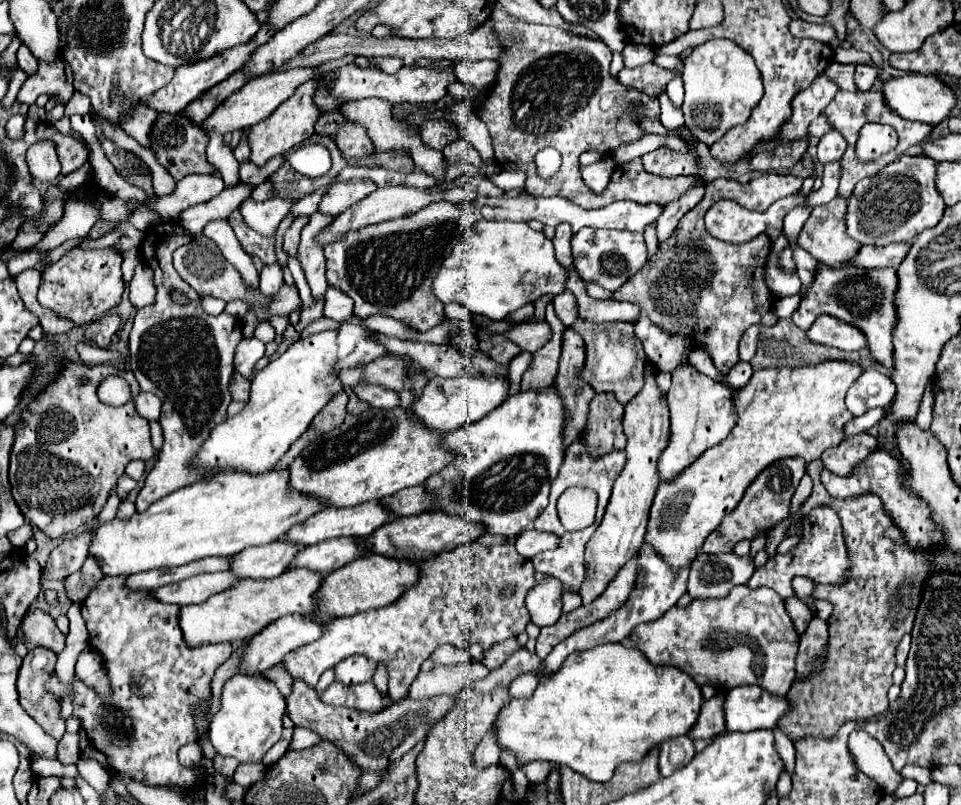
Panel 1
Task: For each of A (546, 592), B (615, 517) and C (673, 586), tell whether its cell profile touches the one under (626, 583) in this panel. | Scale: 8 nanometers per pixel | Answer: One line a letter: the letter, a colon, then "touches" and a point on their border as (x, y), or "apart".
A: touches (554, 622)
B: touches (610, 580)
C: touches (605, 617)

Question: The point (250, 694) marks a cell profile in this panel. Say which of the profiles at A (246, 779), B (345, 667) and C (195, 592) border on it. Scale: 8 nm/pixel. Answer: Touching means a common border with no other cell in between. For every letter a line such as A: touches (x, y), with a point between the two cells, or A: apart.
A: touches (251, 762)
B: apart
C: apart

